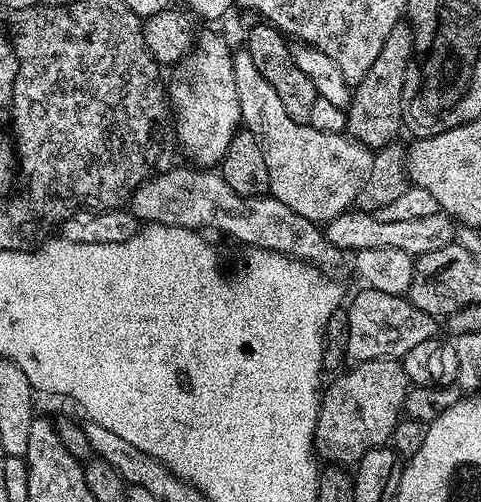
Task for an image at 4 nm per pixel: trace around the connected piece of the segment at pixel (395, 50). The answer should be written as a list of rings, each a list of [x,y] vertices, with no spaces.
[[[400,22],[389,30],[381,54],[377,54],[369,74],[354,85],[351,106],[347,113],[346,135],[361,142],[366,148],[378,150],[387,144],[396,143],[395,136],[404,127],[403,122],[403,82],[407,79],[407,69],[415,54],[415,32],[410,23]]]

